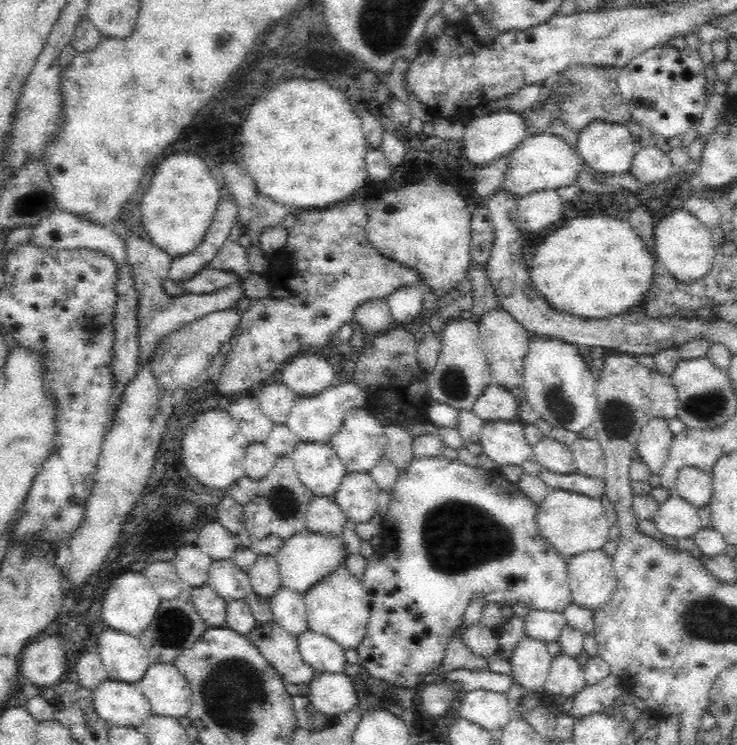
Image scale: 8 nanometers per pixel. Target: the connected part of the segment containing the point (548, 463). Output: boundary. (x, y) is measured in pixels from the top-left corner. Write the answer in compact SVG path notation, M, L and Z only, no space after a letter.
M547 436L533 446L534 460L552 473L574 474L576 466L568 446Z

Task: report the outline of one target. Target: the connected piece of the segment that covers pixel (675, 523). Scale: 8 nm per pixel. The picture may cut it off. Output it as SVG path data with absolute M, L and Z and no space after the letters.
M673 492L662 497L660 508L651 520L660 534L676 540L692 538L703 528L698 509Z

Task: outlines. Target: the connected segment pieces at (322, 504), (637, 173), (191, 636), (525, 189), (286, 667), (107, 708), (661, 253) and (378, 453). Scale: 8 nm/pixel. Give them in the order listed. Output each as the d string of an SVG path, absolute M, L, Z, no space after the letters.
M314 496L310 501L306 523L308 533L326 539L340 537L346 522L344 513L333 499Z
M654 148L636 149L631 167L626 170L640 184L658 184L668 180L674 166L668 155Z
M184 584L176 598L161 600L158 611L148 628L144 630L144 634L137 635L141 645L148 651L151 660L173 662L183 650L192 646L196 642L196 638L204 632L206 626L192 601L192 589L191 586Z
M554 129L527 134L525 139L506 156L506 168L496 188L496 196L504 201L518 201L529 194L558 188L572 182L582 169L584 159L576 151L574 142L564 142Z
M257 623L255 629L246 635L259 646L264 658L273 664L284 681L309 684L318 674L302 658L298 637L286 632L278 623L270 623L265 627Z
M106 679L93 690L96 712L111 724L139 727L153 715L150 701L135 682Z
M677 209L653 226L655 262L663 272L668 272L676 282L690 285L706 276L713 267L718 249L712 242L711 231L697 217L685 209Z
M353 408L348 411L344 424L332 436L329 445L334 450L337 458L344 464L347 473L370 474L385 458L384 445L387 438L385 428L370 413L364 409Z

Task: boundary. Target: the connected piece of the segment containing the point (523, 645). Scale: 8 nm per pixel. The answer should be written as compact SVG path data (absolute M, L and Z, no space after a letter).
M522 638L515 646L512 656L508 659L510 662L510 676L513 682L520 684L522 688L526 688L530 692L543 692L545 682L551 667L553 657L548 653L546 643L534 640L532 638Z

